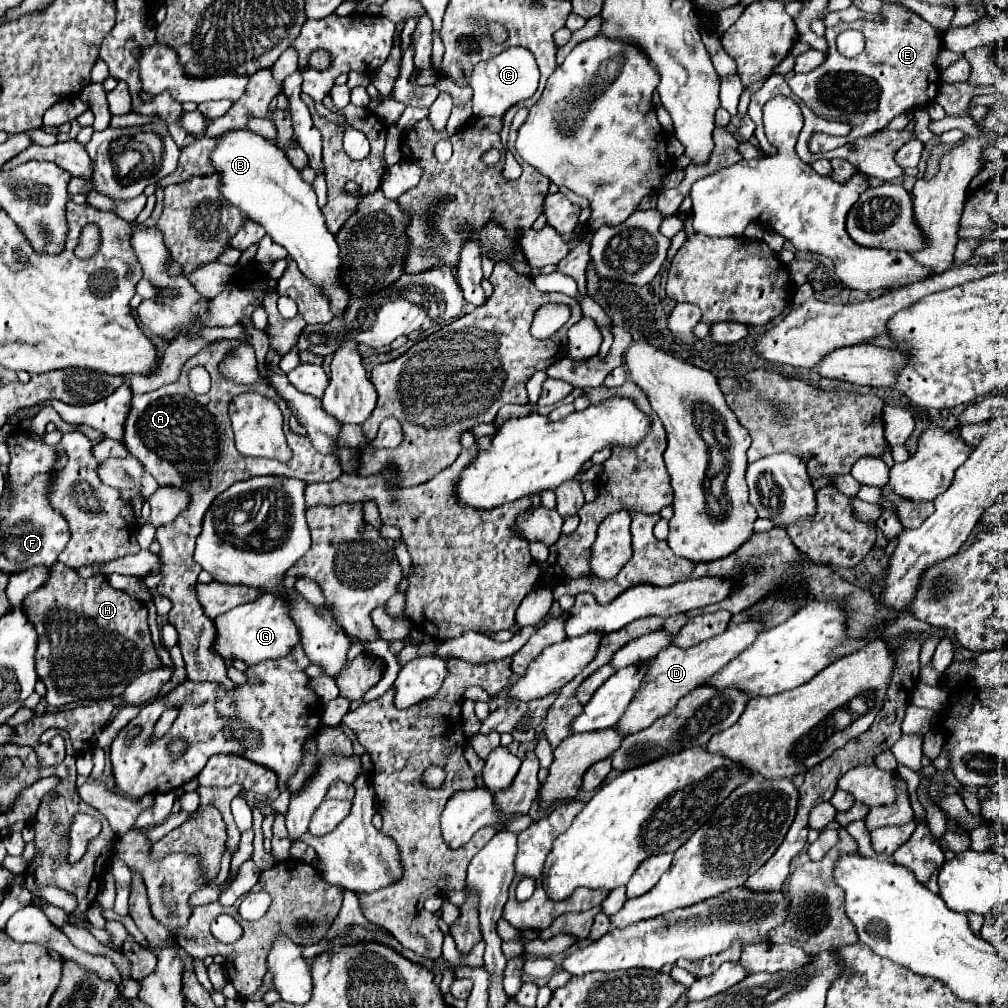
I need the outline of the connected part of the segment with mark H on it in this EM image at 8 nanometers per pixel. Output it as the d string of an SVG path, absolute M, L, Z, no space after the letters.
M57 562L47 584L23 600L23 612L35 624L39 636L35 668L47 688L45 700L49 706L117 696L119 688L125 688L119 678L129 672L135 674L139 668L149 672L163 666L151 640L145 604L111 588L103 574L83 580L75 570Z

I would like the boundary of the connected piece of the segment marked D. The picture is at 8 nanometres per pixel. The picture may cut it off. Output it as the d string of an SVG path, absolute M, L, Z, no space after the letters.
M747 620L747 622L741 622L741 624L729 626L723 634L709 638L709 640L705 640L705 642L693 646L693 648L685 650L685 648L669 646L669 648L665 648L665 652L659 652L657 658L653 660L653 664L649 666L649 672L645 674L645 680L641 682L637 696L633 696L633 702L629 704L629 708L625 710L621 720L615 724L615 730L623 736L635 734L635 732L651 726L659 716L669 714L675 708L675 704L679 702L679 698L683 698L685 694L695 690L709 676L719 672L729 660L733 660L739 652L749 648L749 644L753 644L755 638L763 630L765 628L763 628L761 620Z

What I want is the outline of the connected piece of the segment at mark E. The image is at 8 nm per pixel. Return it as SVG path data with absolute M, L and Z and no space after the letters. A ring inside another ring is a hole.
M883 4L881 14L887 18L885 22L841 22L835 28L825 30L829 48L823 64L809 74L795 74L789 80L793 94L801 98L817 116L835 122L847 122L851 126L849 136L853 136L853 140L875 134L883 130L895 116L933 100L940 87L940 72L935 68L935 58L941 50L939 32L915 12L903 10L895 4ZM847 28L859 30L865 36L865 50L855 58L845 58L835 48L837 34Z

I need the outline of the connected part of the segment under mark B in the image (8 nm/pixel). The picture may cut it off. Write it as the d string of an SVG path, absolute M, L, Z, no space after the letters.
M249 128L239 130L227 130L215 144L211 152L211 166L221 178L221 194L241 210L243 216L249 220L261 224L265 232L271 236L273 242L283 246L289 252L289 258L297 262L299 270L321 290L323 296L331 302L335 308L335 316L343 316L349 306L349 290L345 284L341 284L341 258L339 258L339 244L335 242L335 236L325 228L325 216L317 206L317 196L313 192L313 186L307 184L301 178L301 172L295 170L295 166L289 162L287 152L281 150L277 144L269 142L261 134L251 132Z

